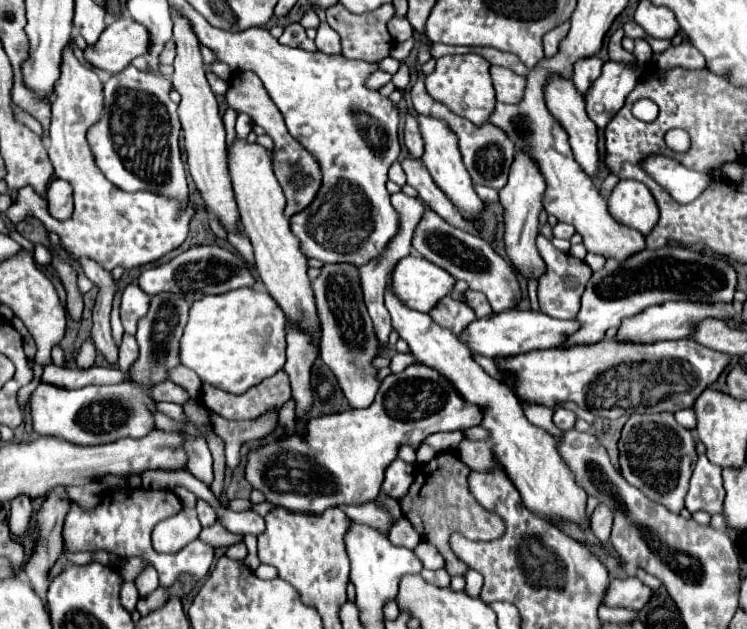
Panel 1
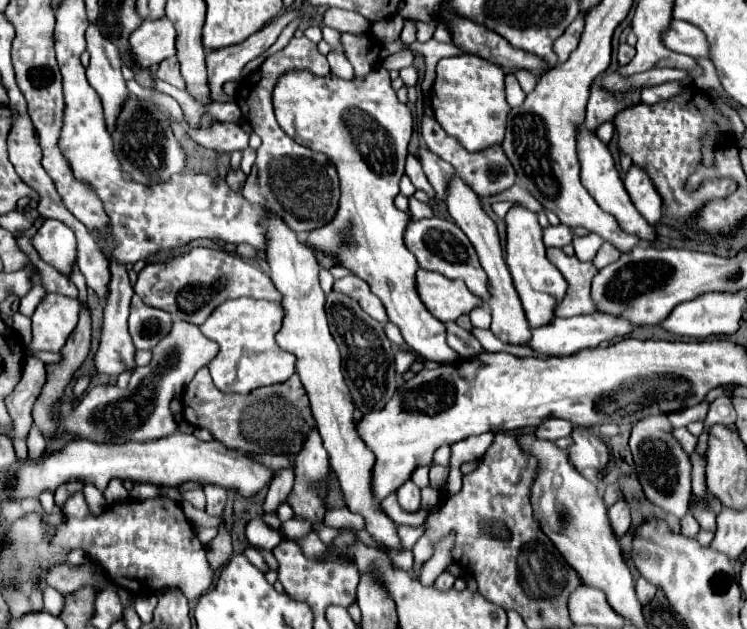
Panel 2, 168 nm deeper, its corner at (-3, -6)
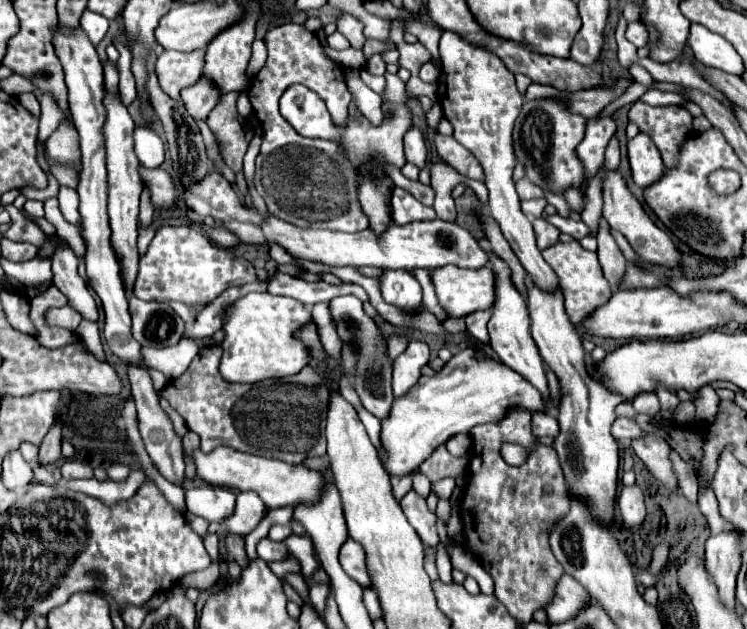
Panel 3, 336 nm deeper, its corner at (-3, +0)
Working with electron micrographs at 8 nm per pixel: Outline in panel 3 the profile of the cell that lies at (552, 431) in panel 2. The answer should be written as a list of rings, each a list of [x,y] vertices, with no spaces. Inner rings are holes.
[[[533,413],[533,433],[537,437],[543,437],[543,435],[557,437],[559,435],[559,421],[557,421],[557,417],[549,415],[549,413]]]

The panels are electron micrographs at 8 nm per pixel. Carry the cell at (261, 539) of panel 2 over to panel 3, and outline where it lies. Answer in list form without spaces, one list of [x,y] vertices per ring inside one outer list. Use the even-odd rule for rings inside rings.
[[[265,537],[257,543],[257,555],[263,561],[283,561],[289,557],[289,551],[283,543],[277,543],[277,541],[271,541],[269,537]]]

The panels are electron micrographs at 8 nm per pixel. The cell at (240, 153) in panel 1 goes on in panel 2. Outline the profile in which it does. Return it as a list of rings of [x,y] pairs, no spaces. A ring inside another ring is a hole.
[[[267,211],[267,221],[263,225],[269,237],[267,263],[271,269],[271,281],[275,283],[277,291],[283,295],[281,305],[285,309],[283,327],[275,339],[281,349],[297,357],[297,373],[309,395],[311,411],[317,421],[317,429],[323,439],[323,445],[329,453],[331,469],[339,479],[345,507],[353,513],[359,513],[365,519],[365,531],[373,537],[375,543],[379,543],[379,547],[401,551],[397,525],[387,513],[383,513],[381,505],[373,497],[371,471],[373,471],[375,455],[373,451],[367,449],[367,445],[357,433],[357,421],[353,417],[355,405],[351,401],[349,389],[341,373],[341,357],[339,357],[337,343],[333,341],[329,325],[327,325],[325,293],[317,279],[319,263],[313,257],[311,249],[307,249],[303,243],[297,241],[297,235],[283,223],[281,217]]]

